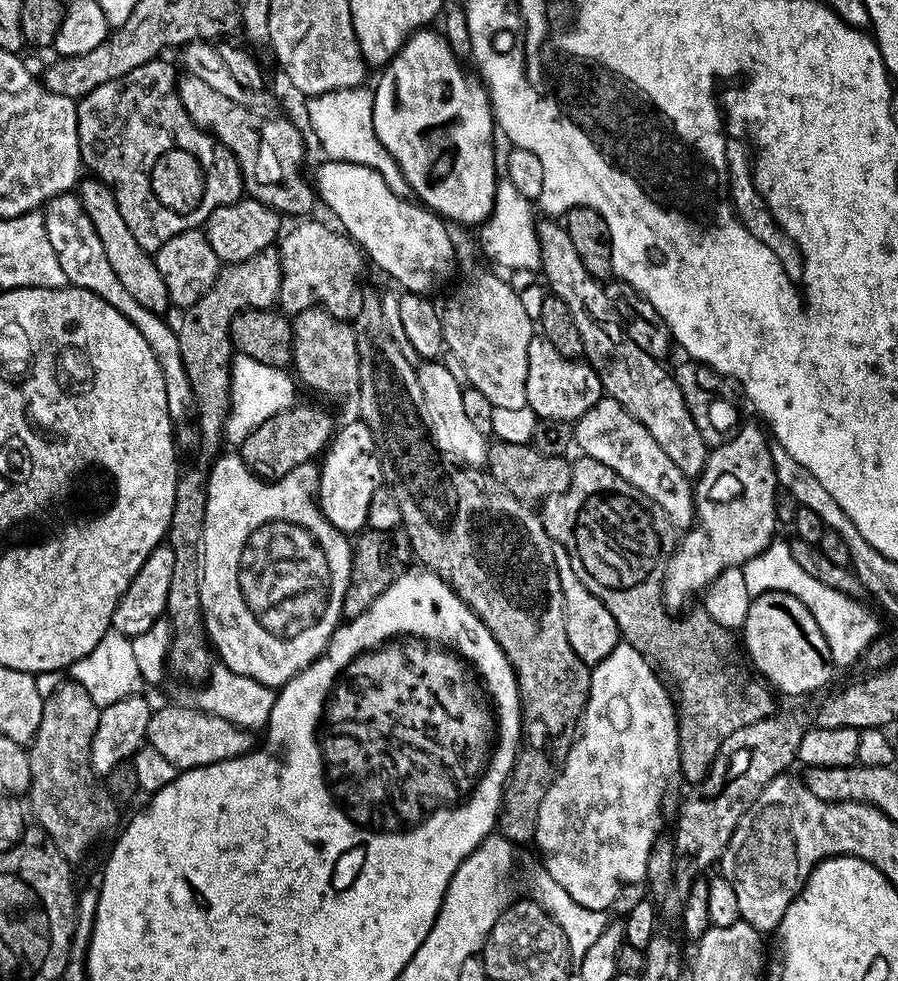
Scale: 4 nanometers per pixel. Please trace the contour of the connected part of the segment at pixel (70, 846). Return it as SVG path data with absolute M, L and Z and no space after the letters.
M71 678L65 680L65 684L60 684L52 693L47 693L42 710L42 722L26 752L32 775L32 785L26 797L26 804L30 809L31 819L42 830L46 830L54 846L62 850L68 861L77 862L76 860L82 859L115 826L118 802L108 792L107 783L102 782L101 777L93 772L90 762L90 746L94 730L98 730L101 708L96 705L94 698L90 698L90 694L86 694L86 689L81 684Z

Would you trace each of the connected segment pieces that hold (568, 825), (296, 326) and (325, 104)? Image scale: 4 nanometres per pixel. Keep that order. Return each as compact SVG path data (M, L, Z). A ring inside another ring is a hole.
M618 643L602 662L598 662L591 669L590 694L584 707L584 713L580 716L580 723L577 727L575 737L568 748L566 758L562 761L562 767L552 778L552 785L546 790L546 798L542 798L542 806L538 806L538 822L536 823L536 835L534 844L540 847L538 853L544 869L570 894L580 906L589 907L594 911L605 911L611 909L614 898L618 898L618 890L627 884L639 884L648 875L648 859L650 850L658 838L656 832L660 828L660 807L664 804L664 795L668 792L668 787L672 784L672 779L680 776L680 731L676 721L678 709L674 703L673 693L669 685L662 679L661 673L650 661L634 646L626 643Z
M308 308L291 317L292 321L292 362L299 383L312 392L321 392L324 396L352 396L360 391L360 371L358 370L358 342L355 327L347 320L339 320L324 311L323 308Z
M343 88L327 92L321 96L311 97L308 103L308 120L312 123L312 132L316 135L318 143L324 147L324 156L333 160L345 160L351 164L361 164L374 169L378 174L387 177L392 171L391 179L388 180L390 190L394 194L407 197L410 189L403 181L404 175L398 166L398 162L390 159L388 151L378 142L378 134L374 134L374 118L369 105L360 104L360 88Z

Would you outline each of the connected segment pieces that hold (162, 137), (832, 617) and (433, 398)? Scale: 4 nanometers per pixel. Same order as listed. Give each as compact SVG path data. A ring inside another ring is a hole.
M157 58L146 62L146 66L138 66L138 70L130 70L130 74L126 74L120 80L111 80L106 82L102 86L98 86L98 90L90 90L90 94L80 97L77 106L76 113L78 114L78 146L80 147L80 159L82 161L83 167L88 168L95 179L101 180L103 184L111 190L114 194L114 202L118 202L118 210L122 210L122 218L126 218L126 226L130 226L130 234L134 234L134 238L138 242L138 246L142 246L142 250L146 250L150 253L155 253L160 249L163 244L170 242L170 238L174 238L178 234L182 234L186 229L193 227L194 222L197 225L204 226L207 225L210 214L214 214L214 210L218 210L224 205L224 203L231 201L233 198L239 197L242 192L242 181L240 179L240 167L238 162L230 154L230 150L223 146L218 146L217 141L213 137L209 136L203 128L198 127L197 124L192 122L190 114L186 114L186 110L182 106L180 101L180 93L177 91L178 88L178 68L175 63L167 64L167 59ZM166 150L178 150L180 152L185 152L186 158L191 158L196 164L198 164L198 170L202 174L210 174L210 186L208 186L208 192L206 192L206 202L204 206L194 214L194 221L190 218L190 214L186 212L183 205L178 205L170 200L163 200L162 202L157 201L157 195L154 194L154 190L150 190L150 169L152 169L153 163L158 158L162 158L162 154Z
M771 551L760 552L753 560L748 560L742 565L746 578L746 590L750 590L753 597L766 591L784 591L798 598L798 601L810 610L814 621L818 622L818 629L825 635L835 667L842 670L850 667L855 660L857 663L863 657L864 651L872 645L872 641L882 632L875 614L867 608L867 603L855 600L853 596L847 596L838 590L830 590L830 586L810 578L810 574L806 574L806 570L801 568L795 566L776 568L772 555Z
M424 362L416 368L416 381L422 388L422 395L425 399L426 413L430 417L431 426L434 429L435 441L440 450L446 451L446 453L453 456L456 462L459 462L464 466L472 466L468 464L479 464L483 465L487 458L488 447L490 445L489 437L484 436L477 430L474 425L470 423L470 418L466 415L466 410L462 406L462 394L464 388L462 387L461 381L458 379L457 373L447 368L444 364L436 364L440 362Z

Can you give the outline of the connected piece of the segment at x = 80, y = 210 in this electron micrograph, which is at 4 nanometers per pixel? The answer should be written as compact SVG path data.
M61 192L52 197L42 208L46 238L50 238L50 246L54 246L54 254L58 254L58 266L62 266L62 274L66 274L68 284L74 288L90 290L98 298L102 298L114 310L118 310L146 338L146 346L150 346L150 354L158 362L158 370L162 370L162 378L166 382L166 410L170 410L173 425L180 426L193 419L196 399L190 386L190 378L186 374L186 366L182 366L182 350L178 350L176 328L164 321L165 317L158 312L151 312L142 307L135 298L126 291L126 286L118 282L118 274L110 267L106 259L106 250L102 246L102 238L98 238L98 230L94 230L94 222L90 222L90 214L82 206L79 195L72 192Z

